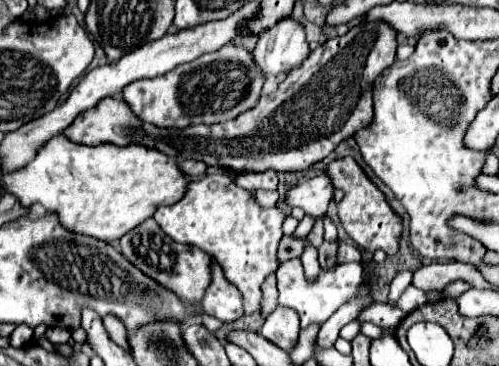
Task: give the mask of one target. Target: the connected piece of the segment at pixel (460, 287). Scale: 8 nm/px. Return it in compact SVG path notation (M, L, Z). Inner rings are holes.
M458 279L458 281L448 283L448 285L442 289L442 297L444 297L444 299L458 299L458 297L460 297L462 293L466 293L468 289L472 289L472 285Z

